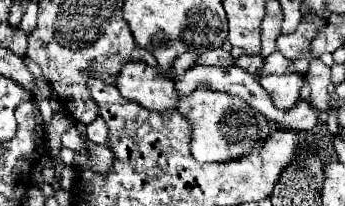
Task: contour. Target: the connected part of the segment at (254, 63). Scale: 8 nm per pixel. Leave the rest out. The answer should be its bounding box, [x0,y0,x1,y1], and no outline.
[235,55,263,75]

